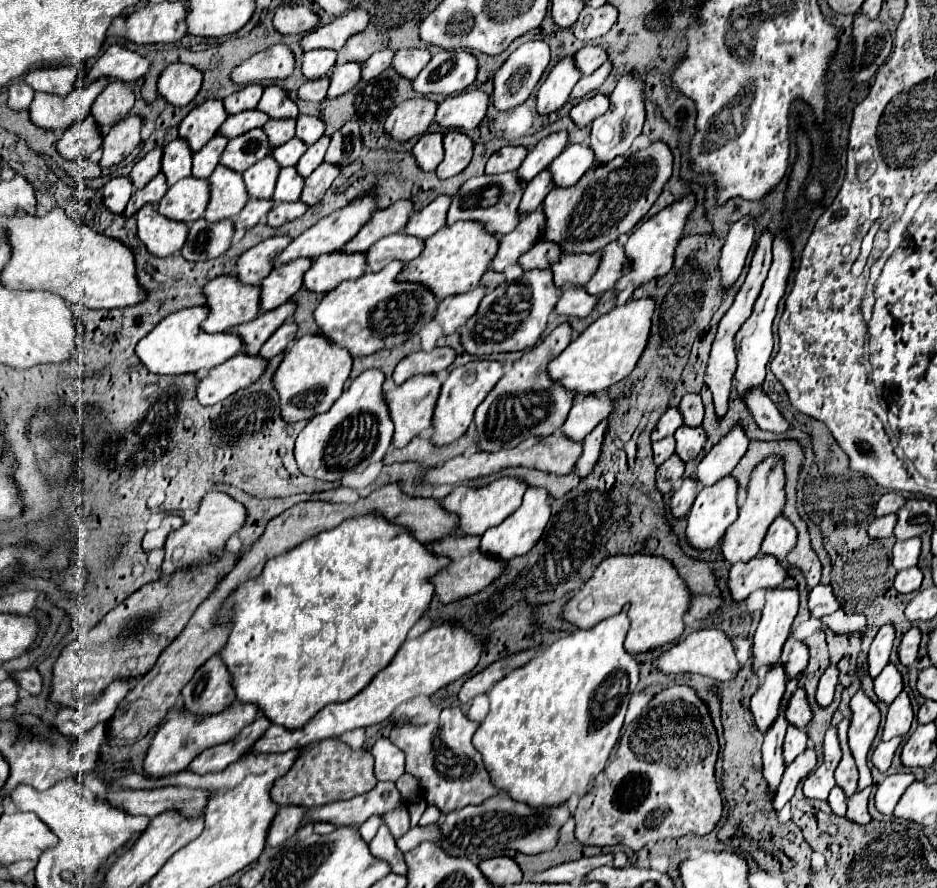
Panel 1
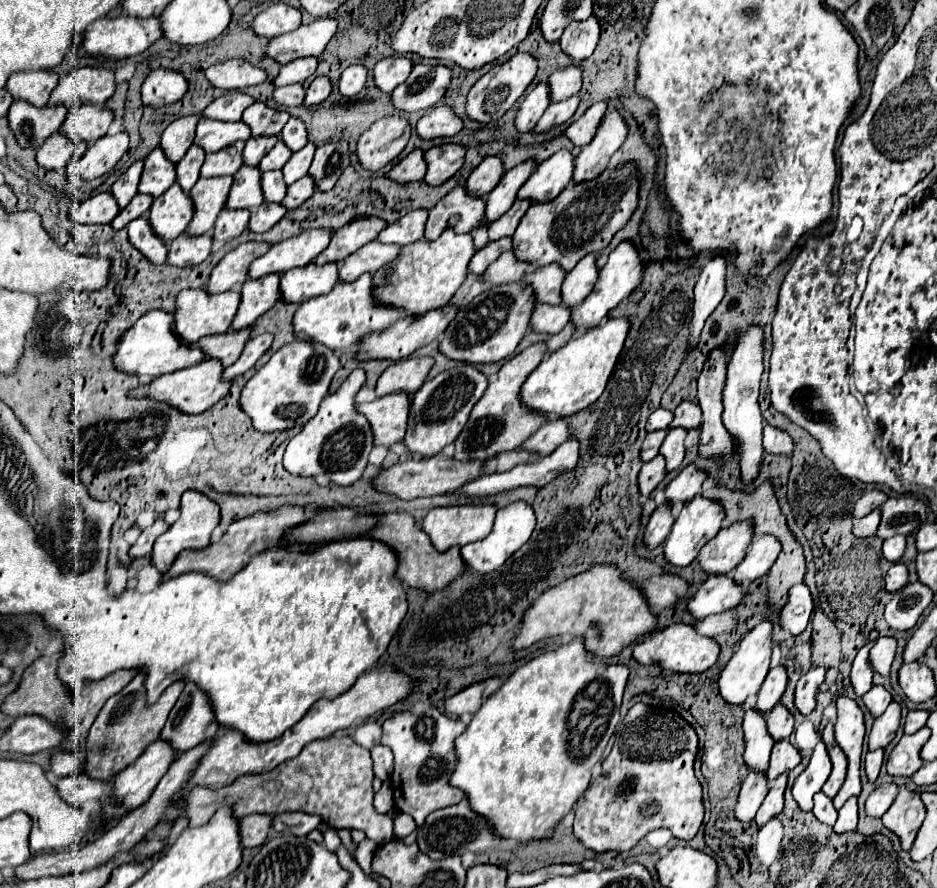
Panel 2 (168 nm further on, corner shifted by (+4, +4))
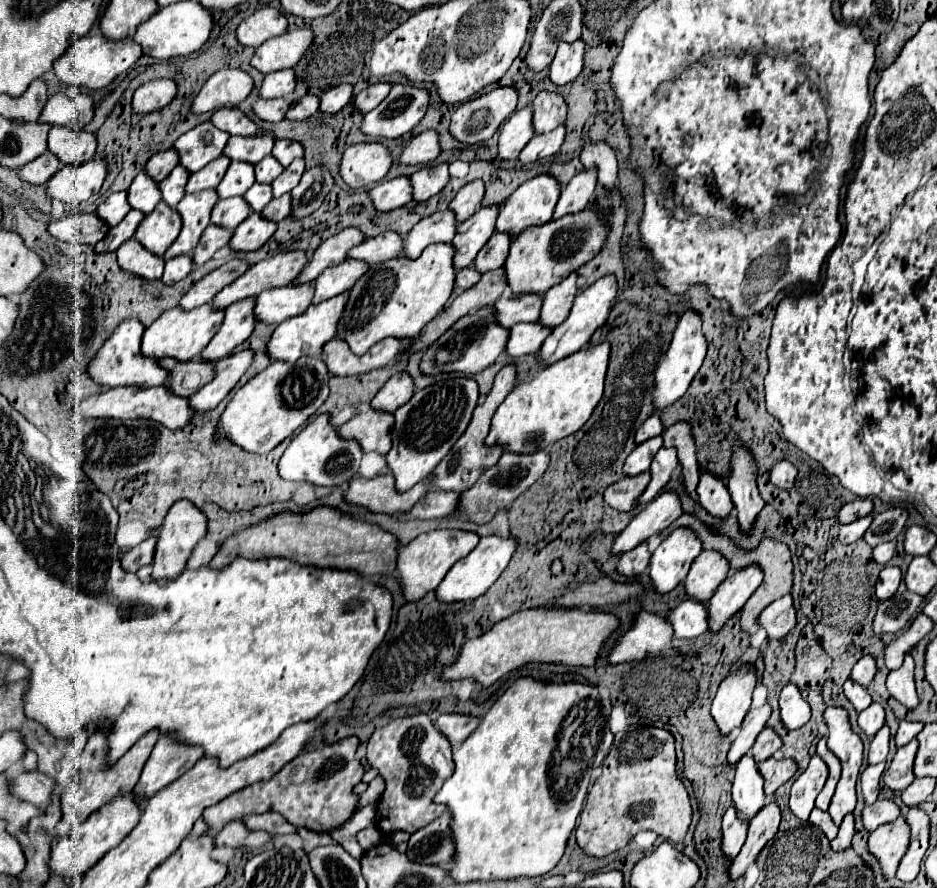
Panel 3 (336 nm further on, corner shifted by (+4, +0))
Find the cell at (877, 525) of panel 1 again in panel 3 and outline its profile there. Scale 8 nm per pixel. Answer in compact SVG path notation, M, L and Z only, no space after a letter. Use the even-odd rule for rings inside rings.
M869 514L869 516L865 516L865 518L861 518L861 520L855 520L855 522L851 522L851 524L841 526L841 530L839 530L839 540L841 540L843 544L857 542L857 540L865 534L865 530L869 528L871 520L873 520L873 516Z

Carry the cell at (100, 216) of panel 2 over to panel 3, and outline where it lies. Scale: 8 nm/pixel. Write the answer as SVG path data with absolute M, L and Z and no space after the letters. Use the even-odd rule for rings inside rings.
M77 214L49 222L47 232L61 242L71 242L71 244L77 242L93 246L107 234L107 224L101 222L95 214Z

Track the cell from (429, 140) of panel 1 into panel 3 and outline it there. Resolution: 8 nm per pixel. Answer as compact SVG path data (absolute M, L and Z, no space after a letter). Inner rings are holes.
M407 176L377 184L369 190L369 198L377 212L389 212L411 202L411 182Z

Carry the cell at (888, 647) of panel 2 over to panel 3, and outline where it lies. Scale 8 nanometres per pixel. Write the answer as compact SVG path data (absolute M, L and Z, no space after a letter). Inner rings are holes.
M863 656L851 670L851 680L861 684L861 686L867 686L875 676L875 660L871 656Z

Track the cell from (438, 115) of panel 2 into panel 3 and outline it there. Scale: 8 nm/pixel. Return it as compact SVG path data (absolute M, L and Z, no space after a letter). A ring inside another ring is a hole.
M425 130L423 134L415 136L407 148L401 152L401 156L397 158L397 164L401 166L423 166L423 164L431 164L437 156L439 156L439 140L437 140L437 132L433 130Z

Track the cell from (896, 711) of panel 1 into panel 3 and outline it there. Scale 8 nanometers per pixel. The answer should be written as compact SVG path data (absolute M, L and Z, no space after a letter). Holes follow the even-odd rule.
M883 726L875 738L871 740L871 746L869 746L869 756L867 756L867 762L869 764L879 764L879 762L885 762L887 758L887 752L889 752L889 726Z

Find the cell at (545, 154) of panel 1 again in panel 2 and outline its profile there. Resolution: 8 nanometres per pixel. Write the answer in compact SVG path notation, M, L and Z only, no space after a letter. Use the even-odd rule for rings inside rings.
M525 160L525 164L519 164L517 168L511 168L509 172L503 174L501 182L487 196L487 210L485 210L487 222L497 220L513 206L519 188L523 186L523 182L531 176L535 168L537 168L535 160Z

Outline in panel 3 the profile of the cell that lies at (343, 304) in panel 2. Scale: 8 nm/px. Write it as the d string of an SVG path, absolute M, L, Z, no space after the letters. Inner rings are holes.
M347 292L335 298L329 298L317 306L309 306L305 314L299 314L297 318L285 320L281 322L275 332L271 334L269 342L267 342L267 356L275 362L275 360L285 360L285 362L295 362L301 356L321 356L323 354L323 344L327 340L331 340L337 332L337 322L343 314L347 302Z

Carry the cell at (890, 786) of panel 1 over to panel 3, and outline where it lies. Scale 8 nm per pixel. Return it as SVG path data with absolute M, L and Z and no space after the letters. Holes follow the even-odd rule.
M877 800L877 804L863 808L863 826L867 832L873 832L881 824L889 824L897 820L899 814L901 812L893 800Z

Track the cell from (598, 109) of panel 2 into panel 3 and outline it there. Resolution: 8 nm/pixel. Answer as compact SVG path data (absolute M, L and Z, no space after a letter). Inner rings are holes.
M589 144L581 152L583 168L597 168L597 184L613 190L617 184L617 160L609 144Z

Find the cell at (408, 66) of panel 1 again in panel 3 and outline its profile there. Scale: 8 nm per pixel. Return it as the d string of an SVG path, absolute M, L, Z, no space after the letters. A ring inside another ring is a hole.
M373 84L373 86L365 88L365 90L361 90L359 94L353 96L355 110L359 110L363 114L373 110L389 94L389 90L391 90L391 84Z

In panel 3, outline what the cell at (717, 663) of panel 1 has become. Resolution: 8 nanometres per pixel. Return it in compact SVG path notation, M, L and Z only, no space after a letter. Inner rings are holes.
M639 610L635 614L633 626L617 638L615 646L611 648L607 662L621 664L621 662L635 662L655 654L673 656L675 650L671 648L673 628L667 620L647 610Z

